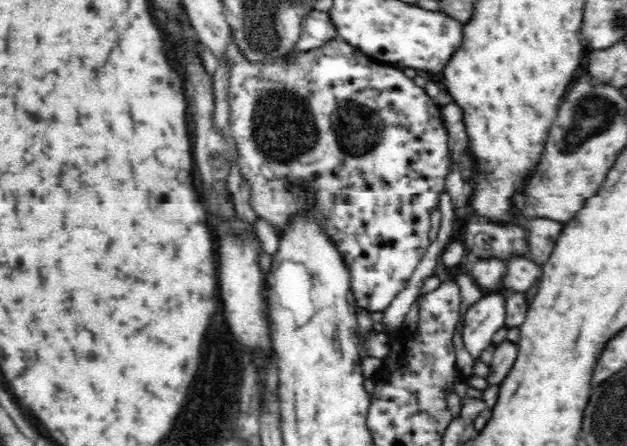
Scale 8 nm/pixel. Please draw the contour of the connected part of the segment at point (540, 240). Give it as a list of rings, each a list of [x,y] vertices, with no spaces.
[[[533,220],[529,224],[529,236],[527,236],[527,244],[529,244],[529,252],[527,258],[535,264],[545,264],[545,260],[549,260],[549,252],[553,252],[555,242],[559,238],[561,226],[551,222],[551,220]]]

